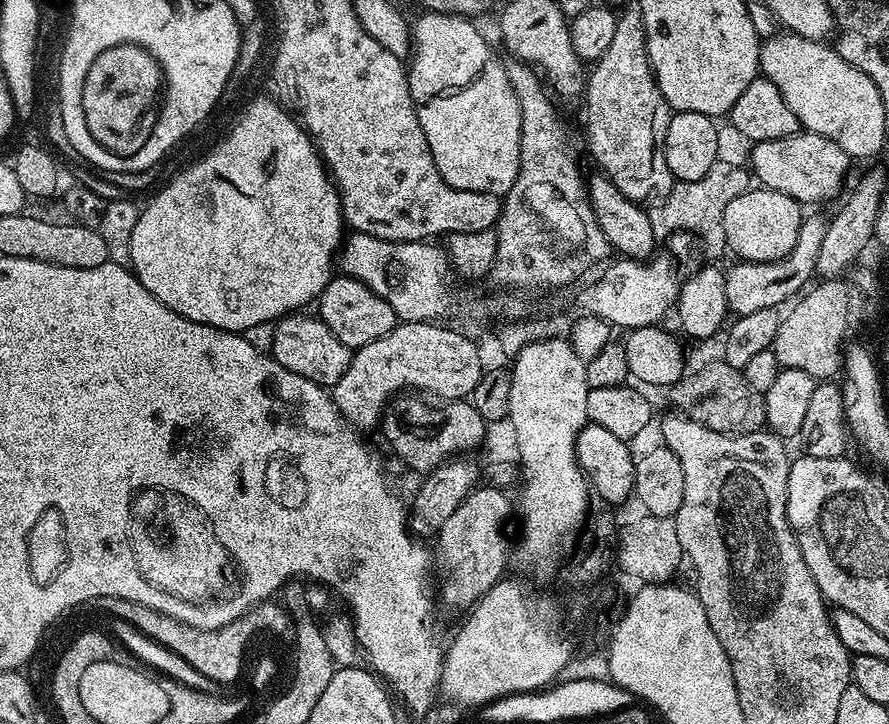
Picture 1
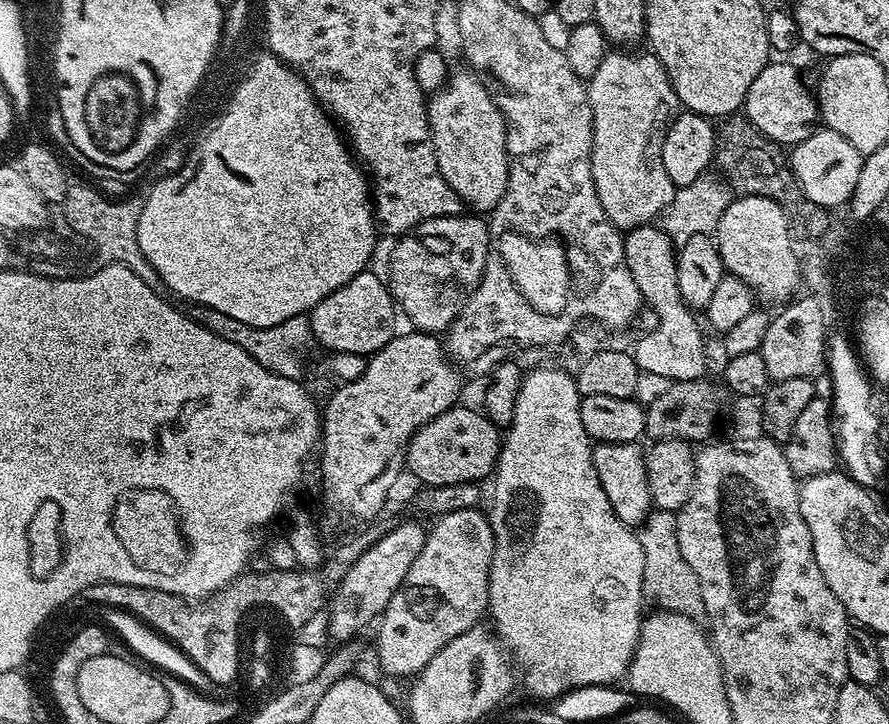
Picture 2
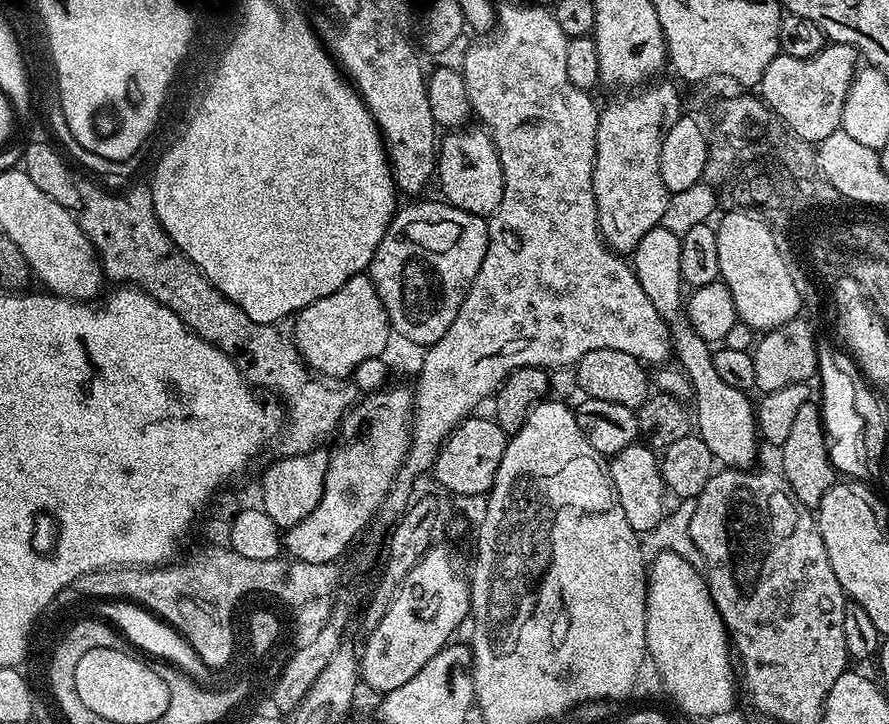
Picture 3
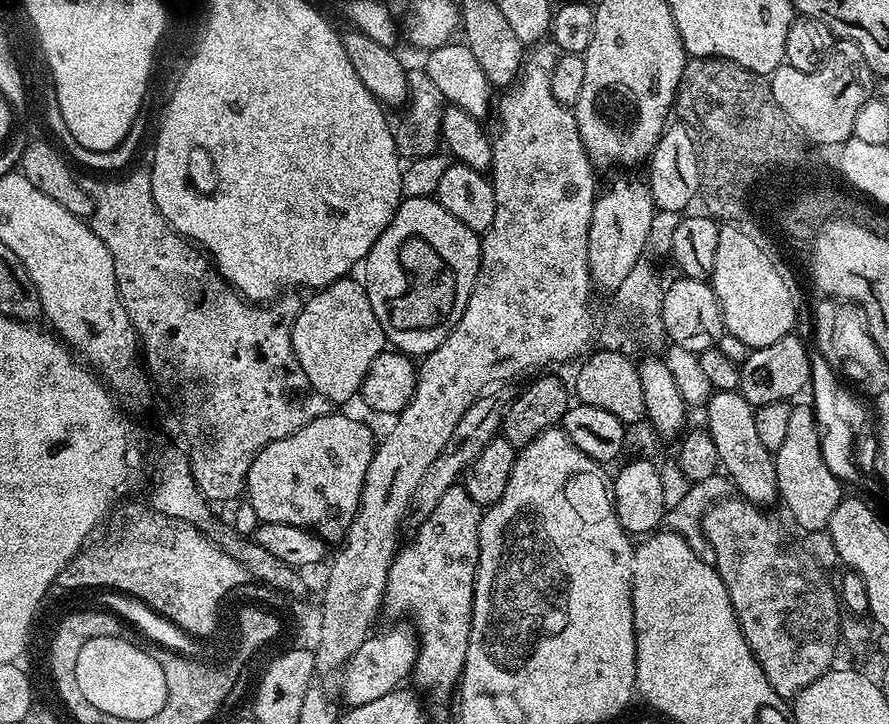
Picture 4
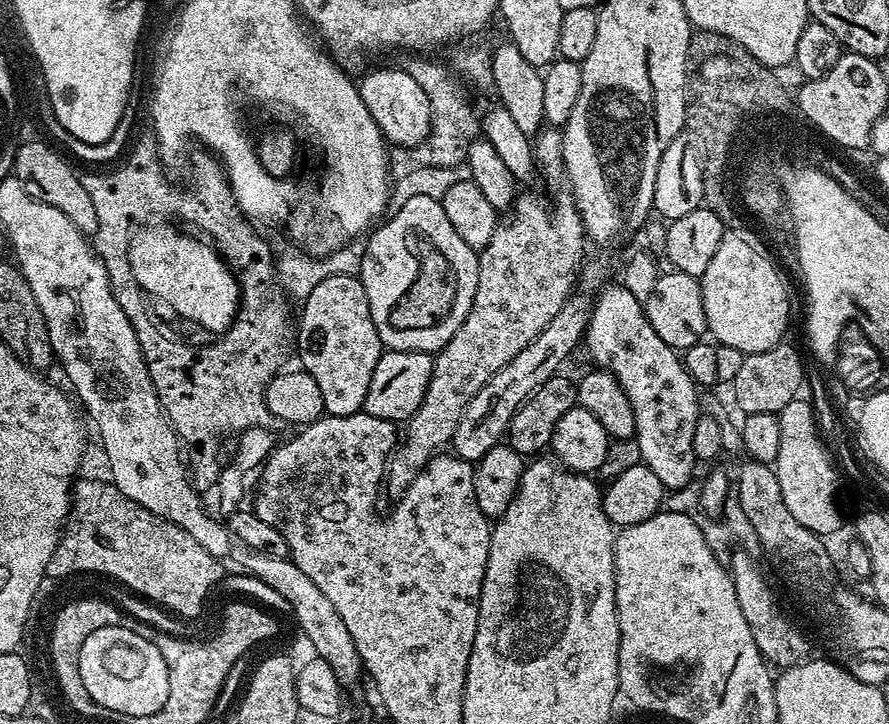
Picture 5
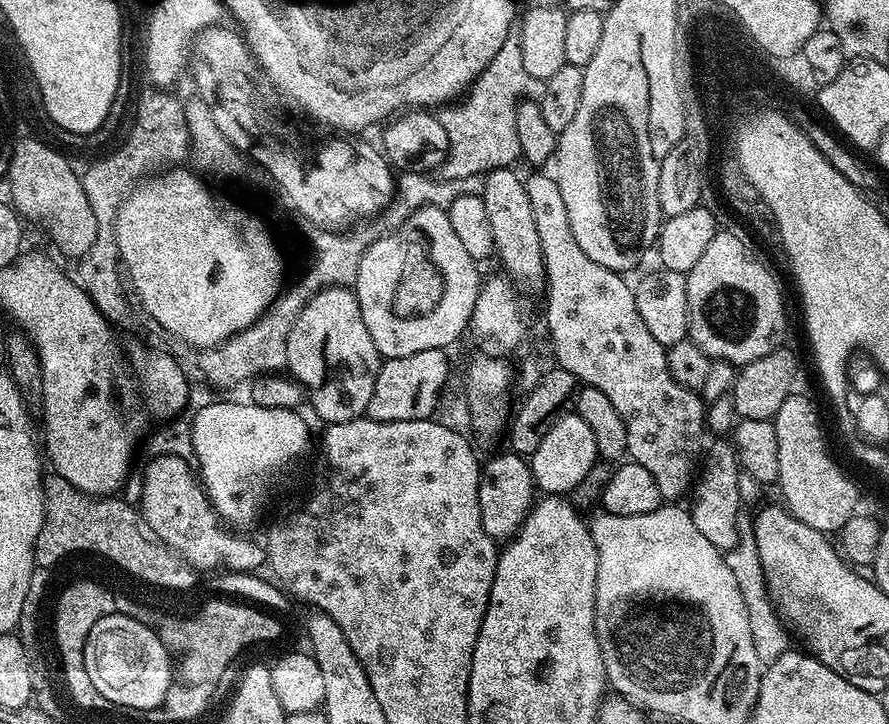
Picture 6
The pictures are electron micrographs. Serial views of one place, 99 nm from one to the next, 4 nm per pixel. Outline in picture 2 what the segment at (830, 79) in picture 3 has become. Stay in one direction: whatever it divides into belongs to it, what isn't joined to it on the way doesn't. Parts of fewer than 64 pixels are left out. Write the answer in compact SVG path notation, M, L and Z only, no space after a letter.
M769 62L760 71L758 78L750 82L750 90L746 90L742 112L749 124L779 146L806 142L806 138L810 138L810 134L816 132L820 120L820 106L813 89L811 92L804 85L804 80L796 73L794 65L776 62Z

